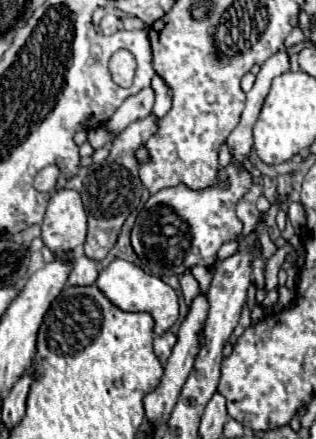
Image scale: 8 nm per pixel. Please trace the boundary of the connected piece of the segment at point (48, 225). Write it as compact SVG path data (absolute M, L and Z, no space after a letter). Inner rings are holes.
M69 188L55 192L41 224L43 244L53 252L53 256L61 258L65 252L73 252L77 246L83 246L85 234L87 214L79 192Z

